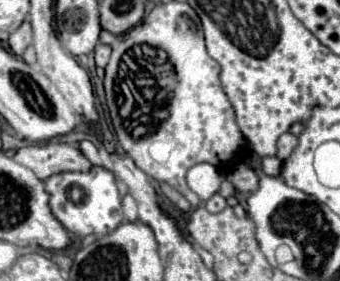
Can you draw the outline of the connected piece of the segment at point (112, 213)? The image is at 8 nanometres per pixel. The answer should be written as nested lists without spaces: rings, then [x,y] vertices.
[[[93,165],[91,171],[63,171],[45,179],[45,191],[49,193],[49,207],[59,223],[73,235],[107,235],[123,221],[121,195],[115,183],[115,175],[105,167]]]

